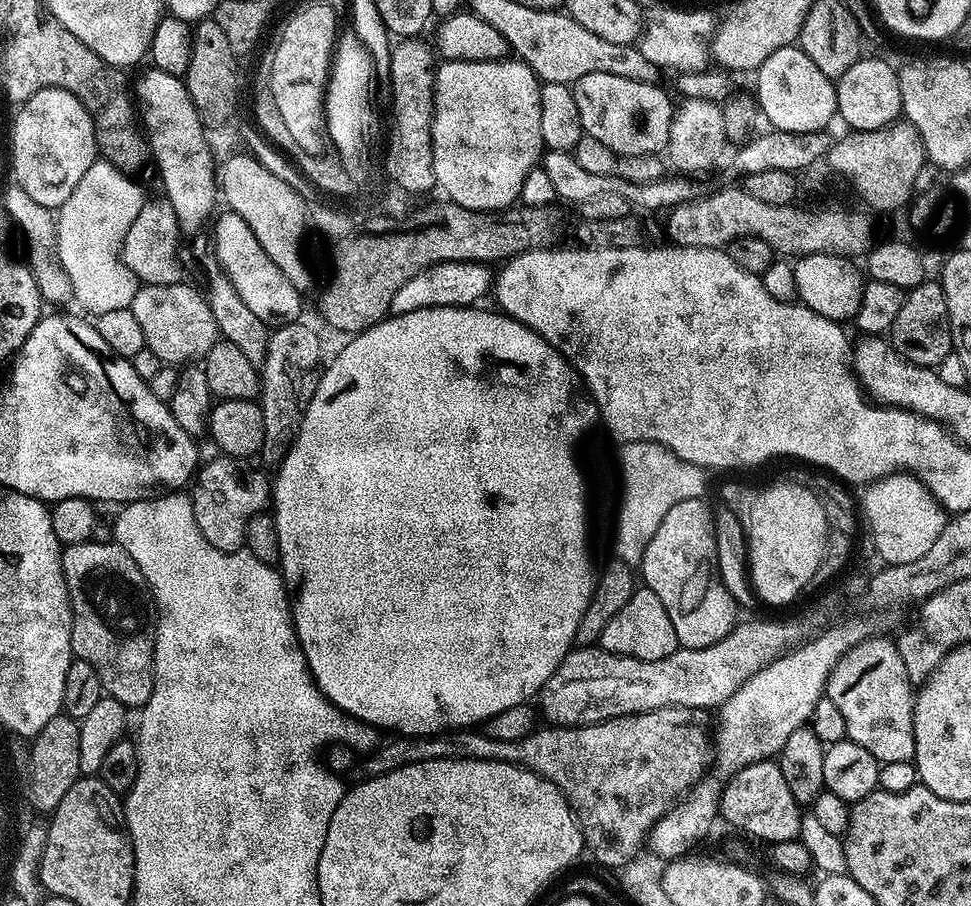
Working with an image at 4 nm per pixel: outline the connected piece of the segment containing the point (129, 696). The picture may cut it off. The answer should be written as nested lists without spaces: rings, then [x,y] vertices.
[[[99,539],[87,540],[78,546],[67,546],[60,553],[68,601],[72,607],[72,655],[94,666],[100,684],[111,699],[128,710],[139,710],[152,693],[152,659],[156,645],[156,617],[152,589],[148,587],[138,562],[115,542],[99,544]]]

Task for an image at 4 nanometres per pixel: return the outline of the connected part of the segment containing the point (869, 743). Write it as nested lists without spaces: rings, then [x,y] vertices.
[[[876,636],[871,640],[863,640],[854,646],[834,666],[828,676],[826,689],[827,699],[832,699],[840,720],[844,723],[843,735],[853,740],[862,750],[870,750],[874,758],[881,764],[890,762],[915,761],[916,747],[914,746],[914,718],[912,717],[912,702],[914,699],[914,684],[906,674],[906,665],[902,663],[900,649],[895,643],[882,640]]]

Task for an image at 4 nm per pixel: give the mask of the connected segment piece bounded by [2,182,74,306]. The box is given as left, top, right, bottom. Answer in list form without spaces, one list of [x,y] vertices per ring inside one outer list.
[[[14,182],[9,183],[4,194],[2,208],[24,236],[26,242],[26,257],[24,258],[35,280],[35,285],[38,286],[41,299],[45,303],[50,302],[58,306],[71,305],[74,302],[73,286],[69,274],[62,269],[61,260],[57,256],[56,216],[53,209],[39,205],[34,198],[30,197],[30,194],[27,194],[26,190],[22,190]]]

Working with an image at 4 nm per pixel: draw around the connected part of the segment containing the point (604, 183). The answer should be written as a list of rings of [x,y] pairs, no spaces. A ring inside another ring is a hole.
[[[554,150],[545,151],[542,157],[542,167],[550,177],[550,183],[554,185],[557,197],[561,201],[569,200],[572,204],[584,204],[587,200],[596,200],[599,196],[608,196],[611,192],[617,192],[624,200],[637,204],[640,208],[664,208],[671,210],[679,204],[685,204],[687,200],[693,199],[692,184],[687,175],[668,174],[659,180],[651,180],[648,184],[632,184],[629,180],[621,179],[613,174],[603,176],[602,174],[590,174],[590,170],[578,166],[575,155],[572,152]]]

